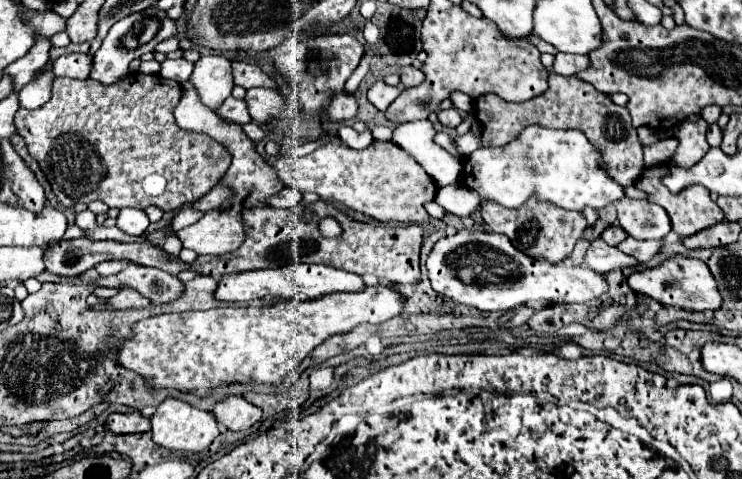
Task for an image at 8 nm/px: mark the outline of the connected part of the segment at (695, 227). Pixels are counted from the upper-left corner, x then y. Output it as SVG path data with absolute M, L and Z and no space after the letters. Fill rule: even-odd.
M666 165L662 167L652 167L652 169L644 169L644 173L640 175L640 179L636 181L636 187L650 193L650 201L652 203L658 203L662 205L668 215L670 215L670 221L672 221L672 229L680 235L680 237L688 237L692 233L698 233L706 227L712 227L716 223L720 223L724 219L724 213L722 209L716 205L716 201L710 199L710 191L704 189L702 185L692 185L684 191L680 191L678 195L672 195L662 183L660 183L660 175L666 171Z

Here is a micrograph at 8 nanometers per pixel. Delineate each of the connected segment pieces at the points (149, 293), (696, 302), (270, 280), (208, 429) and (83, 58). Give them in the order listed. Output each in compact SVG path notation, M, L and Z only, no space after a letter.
M128 265L122 273L114 277L102 277L100 285L104 287L134 287L144 297L152 299L152 303L166 303L176 299L180 293L180 281L178 277L172 277L164 271L144 267L144 265Z
M674 255L660 263L658 267L644 269L644 271L634 271L628 277L628 285L642 295L648 295L656 299L662 305L672 305L680 309L690 309L690 311L706 311L706 309L718 309L722 303L722 297L716 289L716 281L710 273L710 269L704 265L700 259L684 257L684 255Z
M292 263L276 269L254 269L248 273L228 273L218 281L214 297L220 301L250 301L262 297L284 297L284 299L318 299L320 295L336 293L336 291L360 291L364 281L356 273L348 273L330 265L308 265L308 263Z
M166 397L156 407L156 413L152 415L152 435L154 435L154 443L158 443L162 447L200 453L210 447L210 443L220 435L220 429L218 429L216 417L212 417L212 411L202 411L176 397Z
M71 53L60 56L54 65L52 71L56 77L72 77L72 79L88 79L90 75L90 63L93 55L85 53Z

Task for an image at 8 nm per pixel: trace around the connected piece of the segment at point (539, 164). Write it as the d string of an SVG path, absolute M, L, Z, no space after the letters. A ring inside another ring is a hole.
M526 127L520 137L504 147L480 147L470 157L468 185L478 191L480 203L496 201L508 209L520 209L524 201L536 197L562 209L582 211L584 207L602 209L624 197L624 187L612 181L602 167L602 153L578 129Z

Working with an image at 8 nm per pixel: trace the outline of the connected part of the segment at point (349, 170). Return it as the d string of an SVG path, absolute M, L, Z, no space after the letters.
M374 139L364 149L352 149L342 141L340 143L328 141L322 147L318 147L314 153L300 157L300 159L278 157L276 163L272 165L272 169L276 171L276 175L280 177L280 181L286 187L292 187L300 193L316 193L326 203L348 207L348 209L364 213L380 223L418 223L418 225L422 225L430 219L424 205L428 201L434 201L434 197L436 197L436 185L428 177L428 173L424 169L420 169L420 165L410 155L406 155L398 145L394 145L390 141Z

